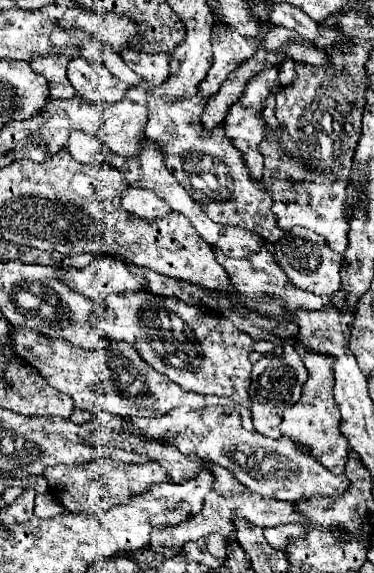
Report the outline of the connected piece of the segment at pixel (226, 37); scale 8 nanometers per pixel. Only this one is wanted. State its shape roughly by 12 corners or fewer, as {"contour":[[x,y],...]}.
{"contour":[[228,25],[212,29],[214,61],[200,83],[212,97],[226,77],[256,53],[262,37],[240,37]]}

